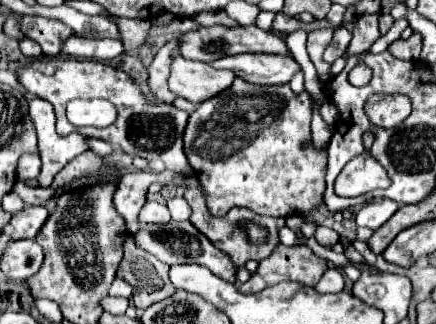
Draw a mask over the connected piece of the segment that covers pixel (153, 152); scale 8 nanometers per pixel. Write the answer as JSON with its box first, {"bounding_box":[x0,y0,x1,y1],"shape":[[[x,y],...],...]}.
{"bounding_box":[18,60,192,172],"shape":[[[34,60],[26,68],[18,70],[20,84],[36,94],[38,98],[44,98],[52,102],[58,118],[58,134],[68,136],[70,132],[76,132],[76,126],[72,126],[66,120],[66,102],[74,98],[106,98],[118,108],[118,120],[98,130],[94,128],[94,138],[106,140],[110,144],[116,144],[130,156],[142,156],[146,160],[162,160],[168,170],[174,172],[192,172],[192,166],[188,164],[188,158],[184,154],[182,142],[184,142],[184,130],[188,124],[188,112],[174,108],[172,104],[154,104],[150,102],[138,88],[138,84],[122,70],[116,70],[104,62],[98,60]]]}

